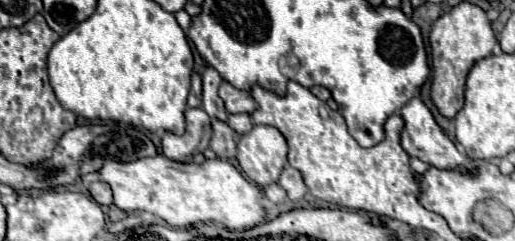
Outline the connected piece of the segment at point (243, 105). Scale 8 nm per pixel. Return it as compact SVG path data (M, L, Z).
M227 81L221 83L219 97L223 99L223 103L225 103L225 107L227 107L229 113L253 113L255 107L257 107L257 103L255 103L255 99L251 97L249 91L235 89Z

